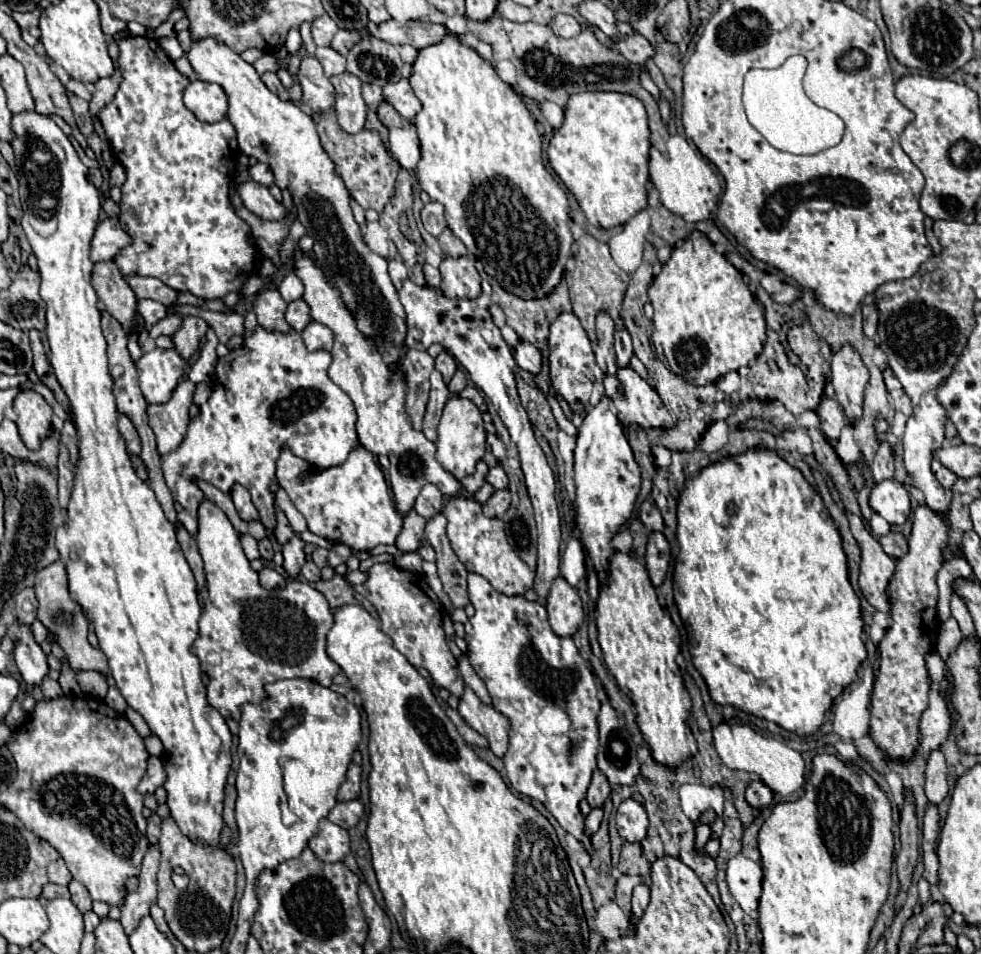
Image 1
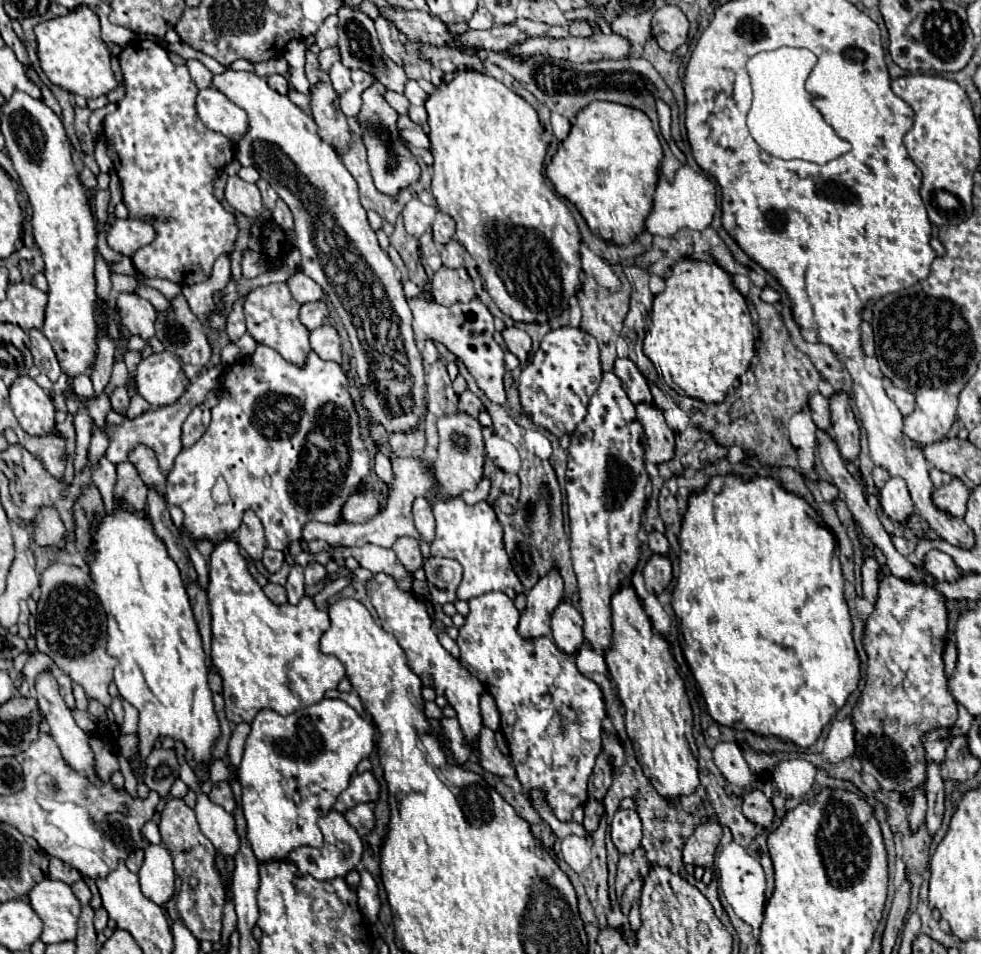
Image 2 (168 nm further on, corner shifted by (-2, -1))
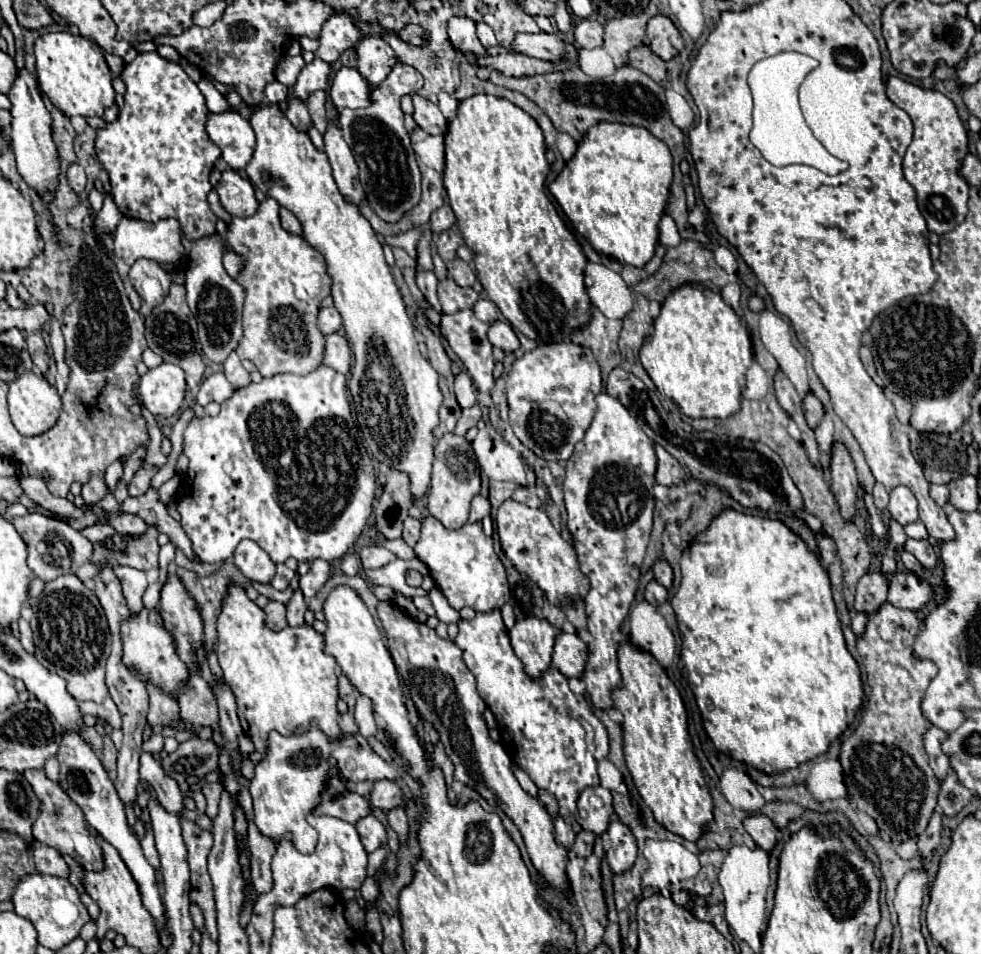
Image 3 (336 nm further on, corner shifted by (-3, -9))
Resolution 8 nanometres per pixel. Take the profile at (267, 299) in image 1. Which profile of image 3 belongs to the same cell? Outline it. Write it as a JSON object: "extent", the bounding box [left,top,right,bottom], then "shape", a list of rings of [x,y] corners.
{"extent":[224,198,332,378],"shape":[[[266,198],[252,218],[232,218],[224,238],[226,246],[244,258],[244,268],[234,278],[246,290],[244,316],[242,316],[244,338],[238,344],[236,354],[242,360],[246,358],[254,362],[254,366],[266,378],[282,372],[310,374],[322,364],[326,340],[316,324],[316,316],[320,310],[320,302],[330,294],[330,286],[332,286],[332,278],[328,274],[324,256],[318,250],[314,250],[302,236],[294,236],[280,226],[278,208],[280,206],[274,198]]]}

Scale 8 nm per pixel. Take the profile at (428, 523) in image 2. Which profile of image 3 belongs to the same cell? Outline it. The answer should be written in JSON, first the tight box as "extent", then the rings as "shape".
{"extent":[402,518,422,546],"shape":[[[406,518],[404,520],[404,532],[402,532],[402,538],[408,546],[416,546],[418,538],[420,538],[420,528],[422,528],[422,522],[420,520],[414,520],[414,518]]]}

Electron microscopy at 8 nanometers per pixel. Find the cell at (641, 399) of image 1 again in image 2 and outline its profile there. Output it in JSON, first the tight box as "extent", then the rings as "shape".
{"extent":[637,404,675,464],"shape":[[[637,404],[637,418],[645,434],[645,458],[653,464],[661,464],[673,458],[675,432],[667,426],[663,410],[655,404]]]}

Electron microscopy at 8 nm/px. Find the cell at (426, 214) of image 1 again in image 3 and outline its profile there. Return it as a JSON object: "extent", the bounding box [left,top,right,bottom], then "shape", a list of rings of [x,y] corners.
{"extent":[436,228,462,262],"shape":[[[450,228],[450,230],[442,232],[440,238],[438,238],[438,242],[436,242],[440,258],[444,262],[452,262],[456,258],[456,250],[458,250],[460,242],[462,242],[462,238],[460,238],[460,234],[458,234],[456,228]]]}

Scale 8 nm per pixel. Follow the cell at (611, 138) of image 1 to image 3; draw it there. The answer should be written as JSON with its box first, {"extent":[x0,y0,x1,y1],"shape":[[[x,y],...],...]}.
{"extent":[550,122,672,268],"shape":[[[602,122],[590,128],[590,132],[578,142],[578,150],[564,170],[550,184],[550,192],[568,216],[580,236],[584,236],[598,254],[610,256],[622,264],[642,268],[652,256],[658,244],[658,222],[666,210],[672,184],[672,154],[664,142],[646,132],[646,128],[634,128],[626,124]]]}

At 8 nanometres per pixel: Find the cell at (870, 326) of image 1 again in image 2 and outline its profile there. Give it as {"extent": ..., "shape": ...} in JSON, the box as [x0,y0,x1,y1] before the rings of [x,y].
{"extent":[861,322,875,356],"shape":[[[863,322],[863,324],[861,324],[861,344],[863,344],[863,350],[865,350],[867,356],[873,356],[873,354],[875,354],[873,330],[871,330],[871,324],[869,324],[869,322]]]}

